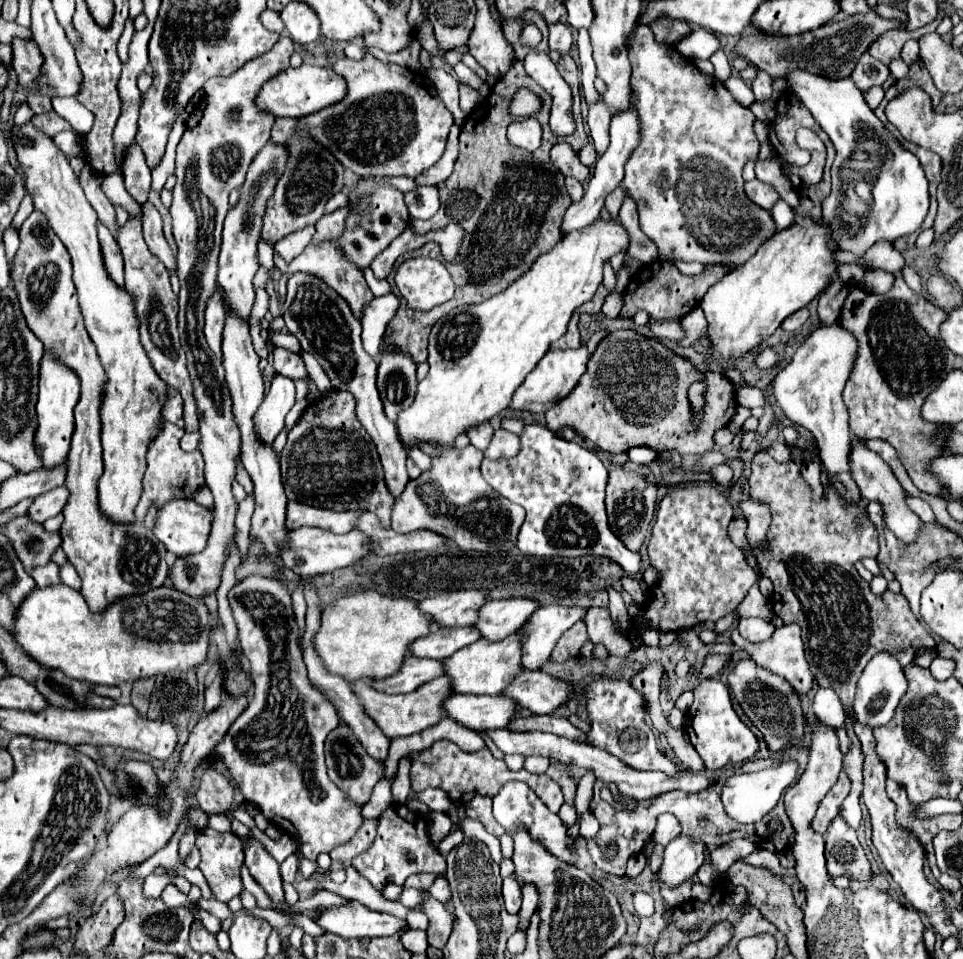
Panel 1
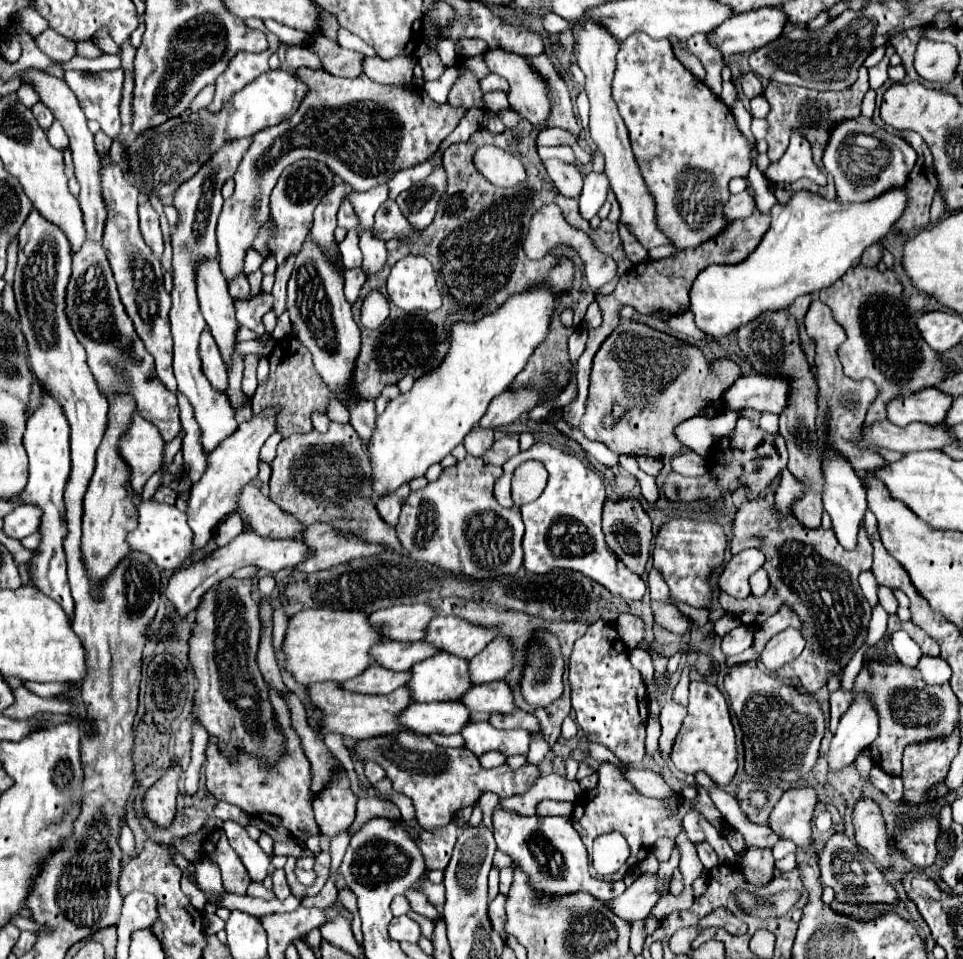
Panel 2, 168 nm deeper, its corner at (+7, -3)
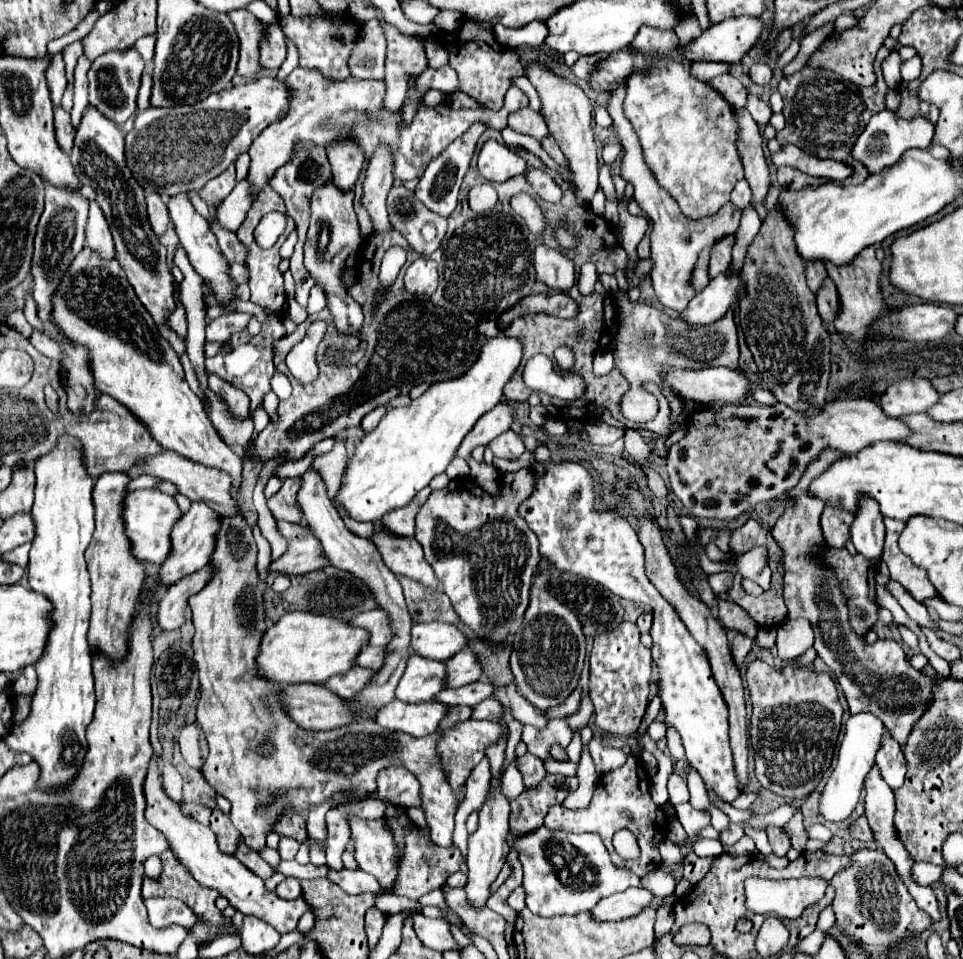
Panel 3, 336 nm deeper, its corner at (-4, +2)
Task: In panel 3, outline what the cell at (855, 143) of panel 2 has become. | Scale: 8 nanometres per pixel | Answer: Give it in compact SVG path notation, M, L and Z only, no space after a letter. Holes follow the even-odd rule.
M881 110L871 116L871 122L865 126L863 134L857 138L857 142L851 150L851 156L853 156L853 160L861 162L869 174L879 174L883 170L889 170L895 162L899 162L899 158L911 148L929 150L929 144L933 140L933 132L935 132L933 124L927 122L925 118L901 120L895 116L895 112Z

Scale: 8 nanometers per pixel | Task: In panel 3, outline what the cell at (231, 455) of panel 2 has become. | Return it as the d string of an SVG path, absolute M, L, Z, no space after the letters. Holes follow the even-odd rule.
M191 502L191 510L181 516L181 520L175 524L171 532L173 552L161 566L161 572L159 572L161 584L175 584L183 576L201 570L211 560L211 554L215 552L215 534L219 532L221 520L223 518L215 514L215 510L211 510L211 506L207 506L205 502Z

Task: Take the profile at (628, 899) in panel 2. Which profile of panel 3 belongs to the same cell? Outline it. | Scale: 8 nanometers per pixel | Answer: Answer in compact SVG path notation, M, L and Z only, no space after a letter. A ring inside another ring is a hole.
M629 888L621 894L613 894L599 900L599 904L593 908L593 916L597 920L631 918L635 914L641 914L651 904L651 898L653 898L653 892L645 888Z

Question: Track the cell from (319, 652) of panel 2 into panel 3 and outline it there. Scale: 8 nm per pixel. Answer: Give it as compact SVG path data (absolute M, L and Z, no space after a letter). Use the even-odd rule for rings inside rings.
M289 612L263 636L261 654L257 658L259 674L283 686L299 682L323 684L327 678L351 670L355 666L355 654L359 654L363 646L367 646L367 630L359 630L351 626L351 622L327 614Z

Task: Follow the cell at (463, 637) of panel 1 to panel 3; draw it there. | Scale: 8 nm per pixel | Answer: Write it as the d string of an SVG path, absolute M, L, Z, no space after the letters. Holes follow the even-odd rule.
M365 646L359 656L357 656L357 664L371 668L371 670L379 670L383 666L383 658L387 658L387 648L385 646Z

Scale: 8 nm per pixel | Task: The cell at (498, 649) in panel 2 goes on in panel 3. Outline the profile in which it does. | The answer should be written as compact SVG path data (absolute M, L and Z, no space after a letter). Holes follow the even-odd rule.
M461 650L453 658L445 660L447 664L447 686L451 684L469 684L477 682L483 676L483 666L473 650Z

